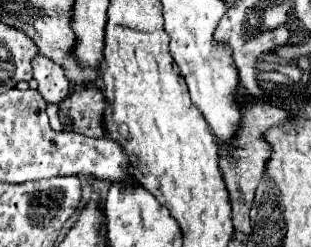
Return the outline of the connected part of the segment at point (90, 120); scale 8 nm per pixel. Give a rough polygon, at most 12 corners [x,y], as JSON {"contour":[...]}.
{"contour":[[98,87],[72,89],[58,107],[64,131],[104,135]]}

